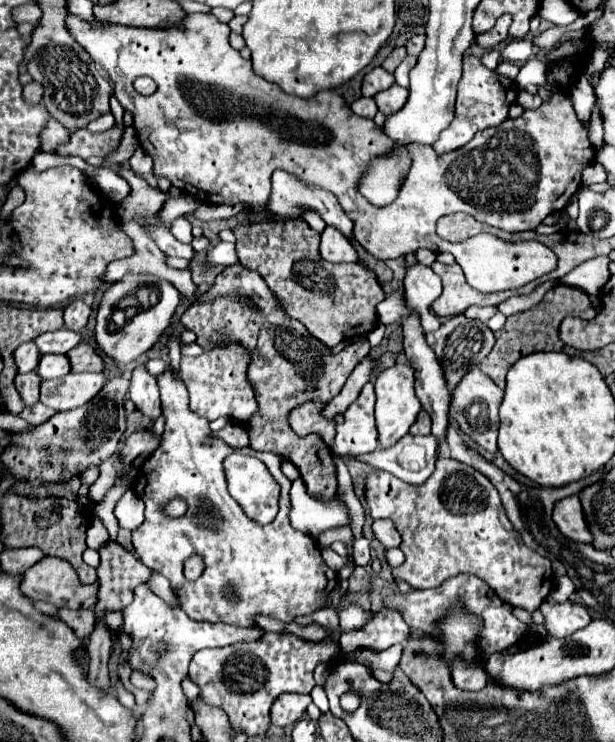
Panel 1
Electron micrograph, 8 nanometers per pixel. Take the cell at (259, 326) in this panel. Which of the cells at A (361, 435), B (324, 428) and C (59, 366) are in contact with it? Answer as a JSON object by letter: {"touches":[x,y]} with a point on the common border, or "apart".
{"A":{"touches":[331,453]},"B":{"touches":[311,432]},"C":"apart"}

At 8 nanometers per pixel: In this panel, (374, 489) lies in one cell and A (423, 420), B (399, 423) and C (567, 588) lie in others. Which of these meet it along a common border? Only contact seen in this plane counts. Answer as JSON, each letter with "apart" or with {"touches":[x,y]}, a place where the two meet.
{"A":"apart","B":"apart","C":{"touches":[552,588]}}

